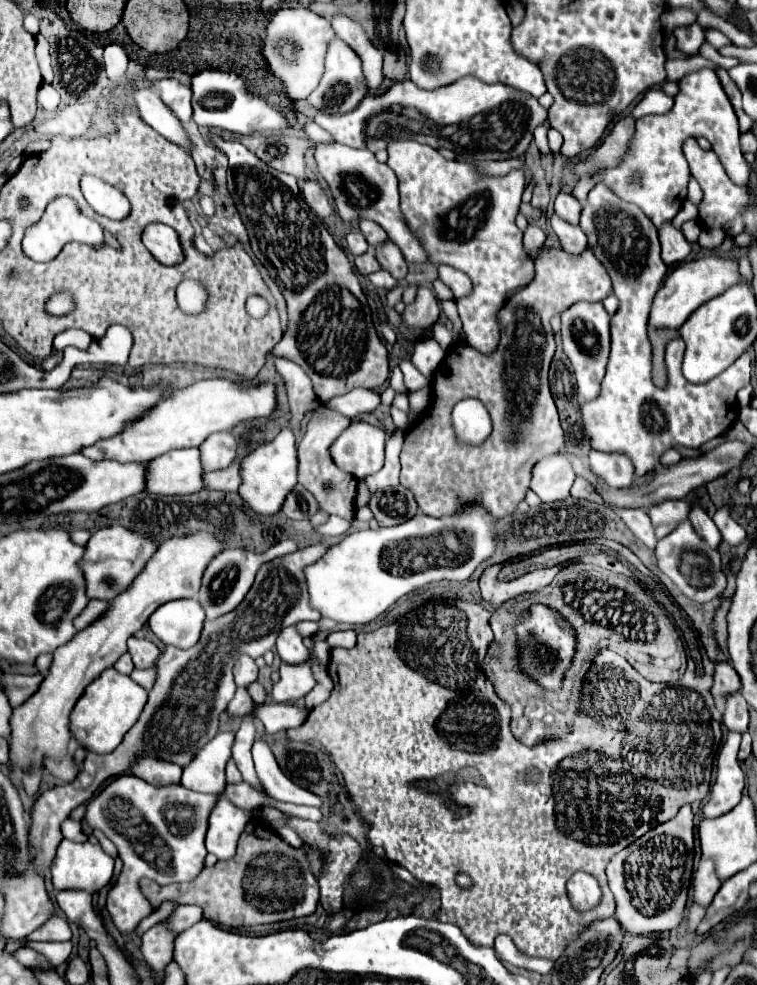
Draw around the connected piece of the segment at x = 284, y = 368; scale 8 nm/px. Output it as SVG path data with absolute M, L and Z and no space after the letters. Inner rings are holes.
M277 357L275 359L275 367L281 373L285 387L287 387L287 395L289 395L289 405L291 405L291 425L295 429L299 429L299 423L303 419L305 413L317 409L321 405L321 401L317 399L311 379L305 375L305 371L293 363L291 359L285 357Z

